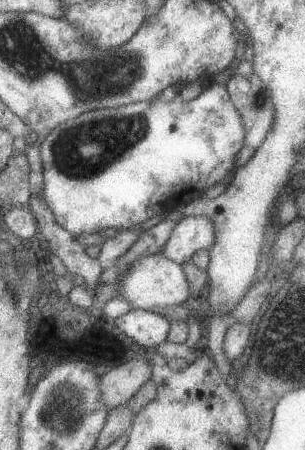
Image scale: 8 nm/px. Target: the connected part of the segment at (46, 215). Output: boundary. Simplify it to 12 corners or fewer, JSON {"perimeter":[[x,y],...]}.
{"perimeter":[[44,195],[30,206],[52,252],[94,291],[106,269],[57,221]]}

